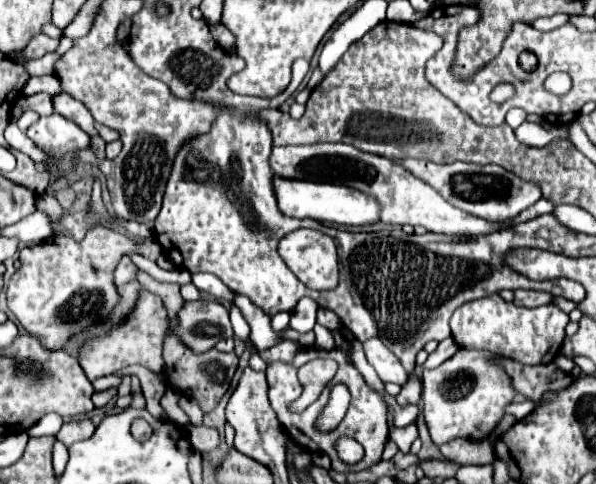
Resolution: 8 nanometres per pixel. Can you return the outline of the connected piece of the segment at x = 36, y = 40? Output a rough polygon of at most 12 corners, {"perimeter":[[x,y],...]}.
{"perimeter":[[35,35],[21,55],[25,59],[43,57],[55,51],[57,39]]}

